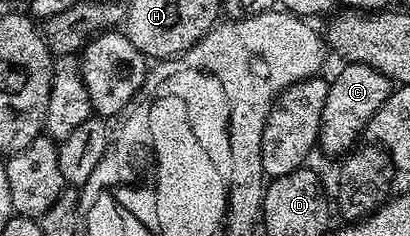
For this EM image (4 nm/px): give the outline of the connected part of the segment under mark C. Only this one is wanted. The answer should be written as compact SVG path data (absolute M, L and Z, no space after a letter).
M345 63L343 65L344 69L341 70L340 73L337 74L336 77L331 77L330 83L328 85L328 93L326 94L326 106L322 106L322 122L320 123L320 138L318 141L319 151L324 151L328 156L337 156L337 158L343 157L345 154L352 151L353 148L357 147L358 141L365 135L368 124L374 118L374 114L379 110L381 106L386 102L386 98L392 93L392 89L394 87L393 81L387 80L386 77L381 74L378 70L374 70L370 66L366 66L365 64L350 64Z

